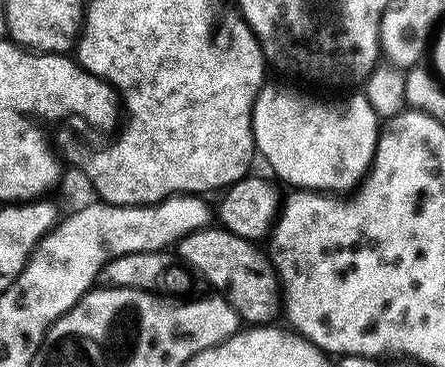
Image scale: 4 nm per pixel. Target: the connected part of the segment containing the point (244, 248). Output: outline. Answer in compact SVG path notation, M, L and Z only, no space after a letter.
M224 228L197 230L176 243L175 253L190 270L214 286L220 297L235 308L238 319L245 324L269 324L278 317L283 295L279 289L277 271L268 257L256 250L252 241Z

